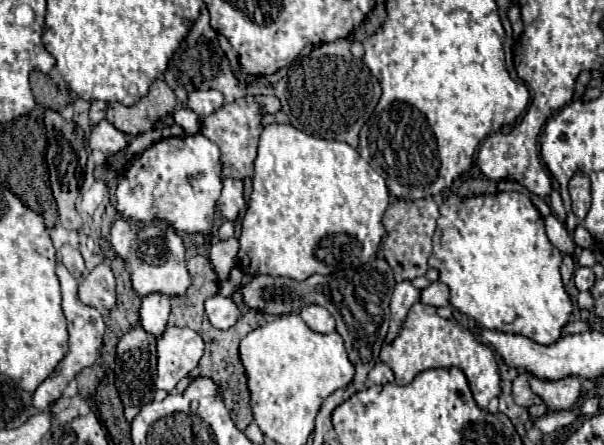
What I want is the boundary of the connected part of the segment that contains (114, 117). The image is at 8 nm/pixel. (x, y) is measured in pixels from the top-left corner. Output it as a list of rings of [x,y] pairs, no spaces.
[[[153,81],[149,93],[141,97],[135,105],[127,107],[121,103],[109,103],[107,107],[107,121],[111,121],[119,131],[127,135],[141,135],[149,131],[155,121],[175,109],[175,93],[173,89],[163,81]]]

